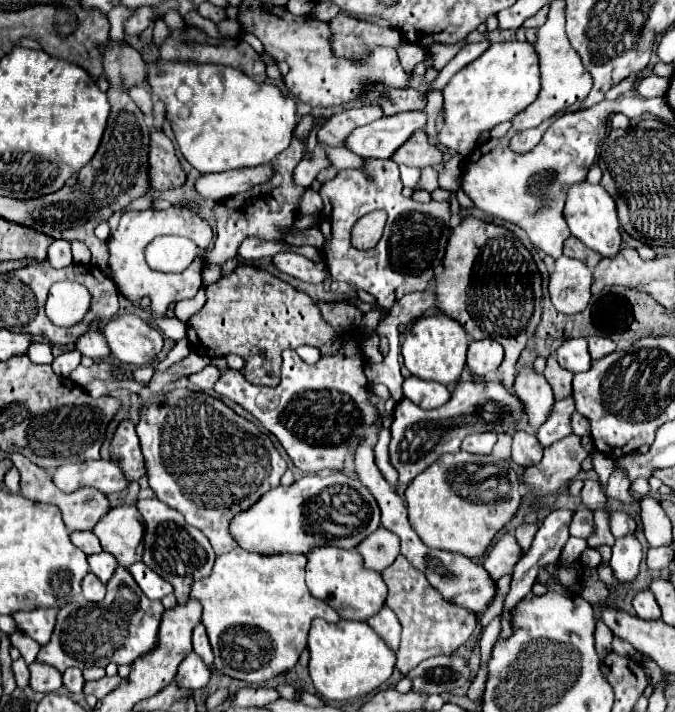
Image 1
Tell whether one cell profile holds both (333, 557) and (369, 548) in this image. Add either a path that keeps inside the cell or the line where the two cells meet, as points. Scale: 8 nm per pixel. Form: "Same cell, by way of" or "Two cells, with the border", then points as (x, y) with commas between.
Two cells, with the border (357, 548), (357, 550), (360, 552), (360, 555), (362, 555), (363, 557), (364, 567), (368, 568), (369, 570), (381, 573)

